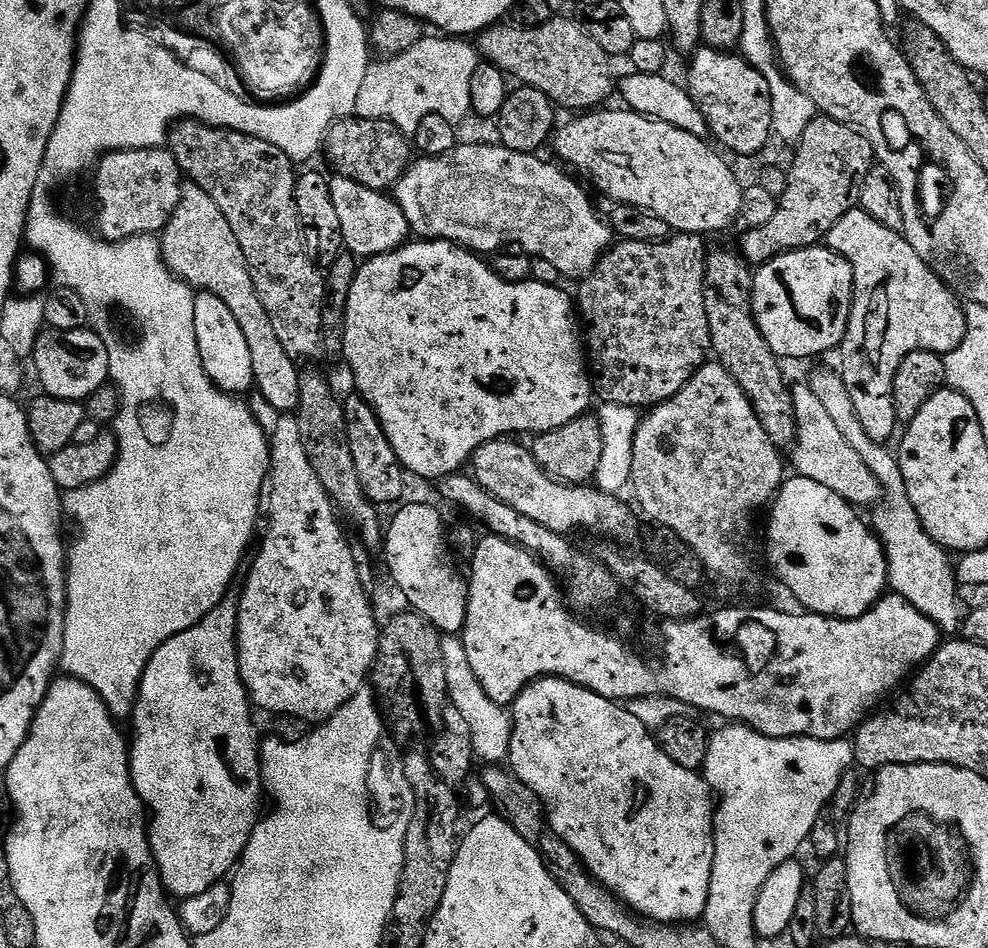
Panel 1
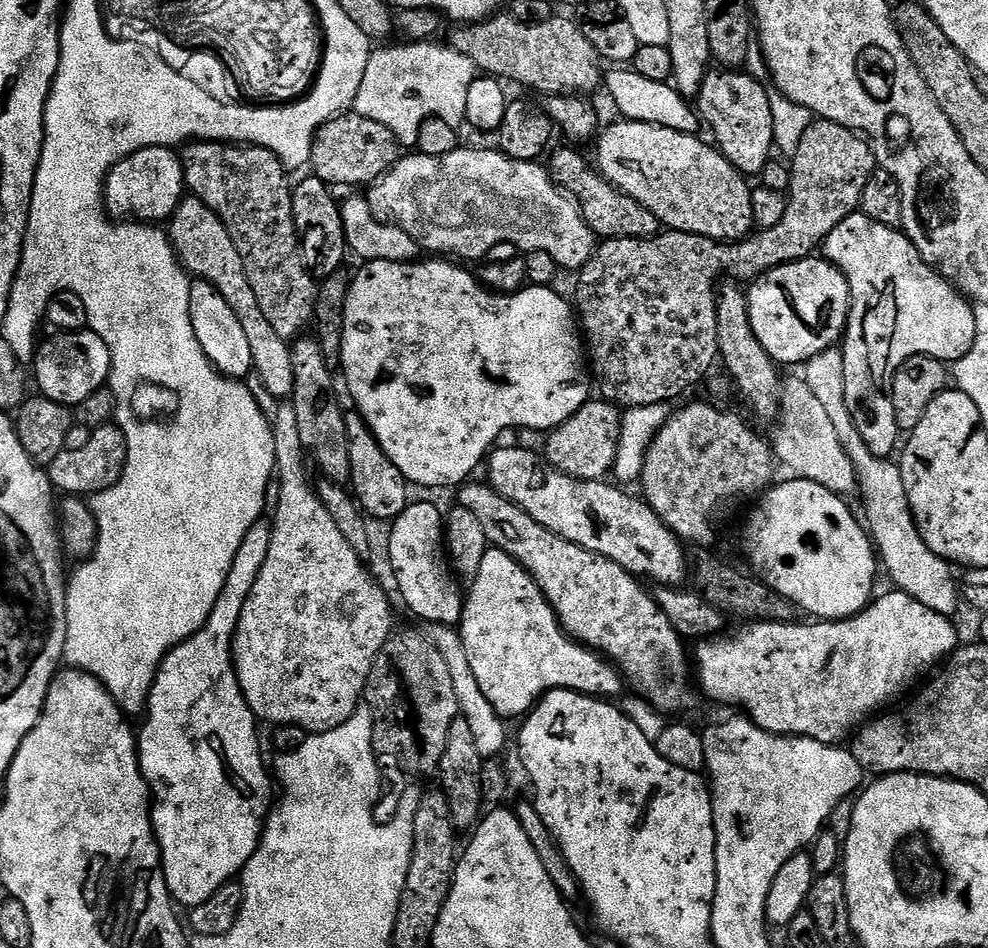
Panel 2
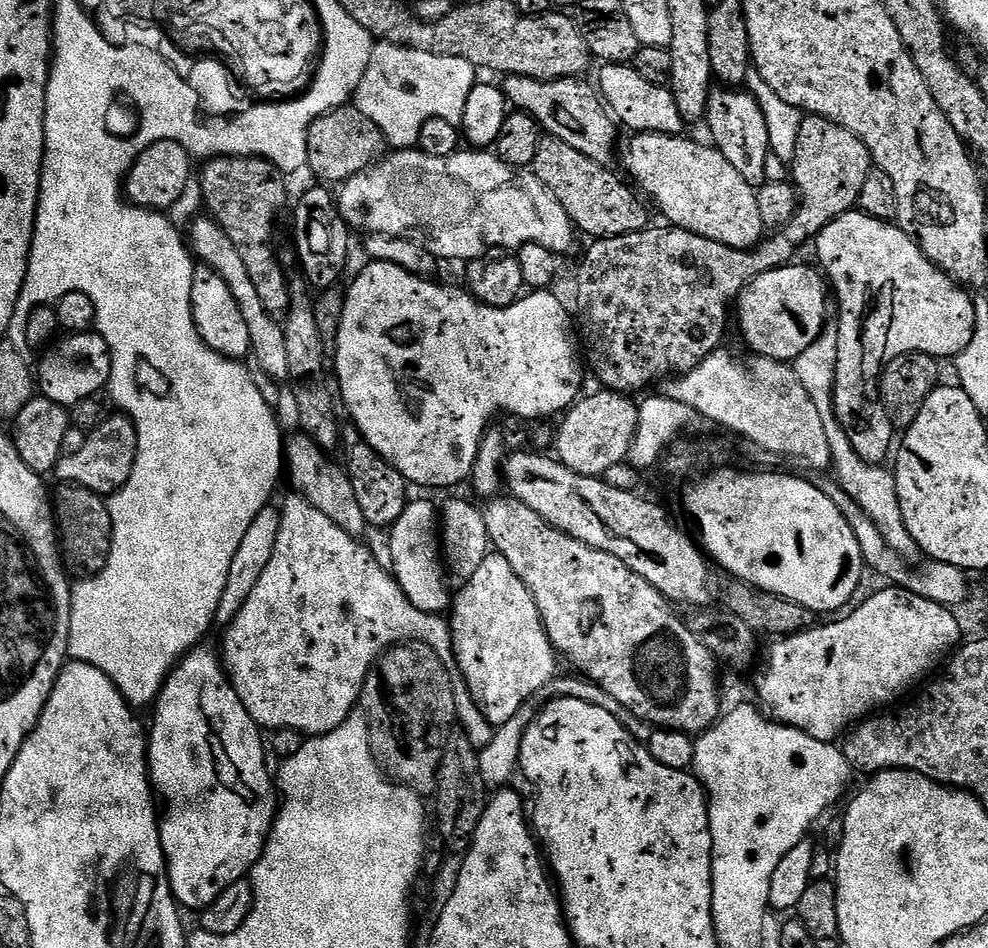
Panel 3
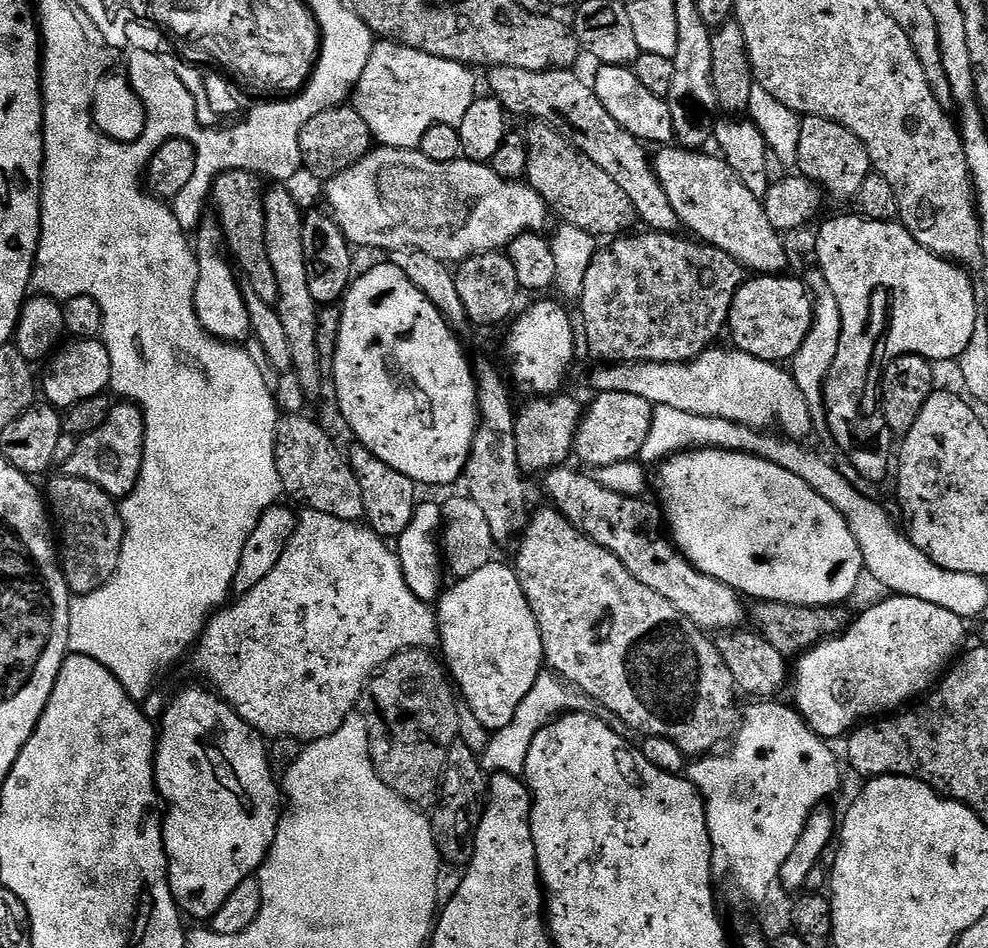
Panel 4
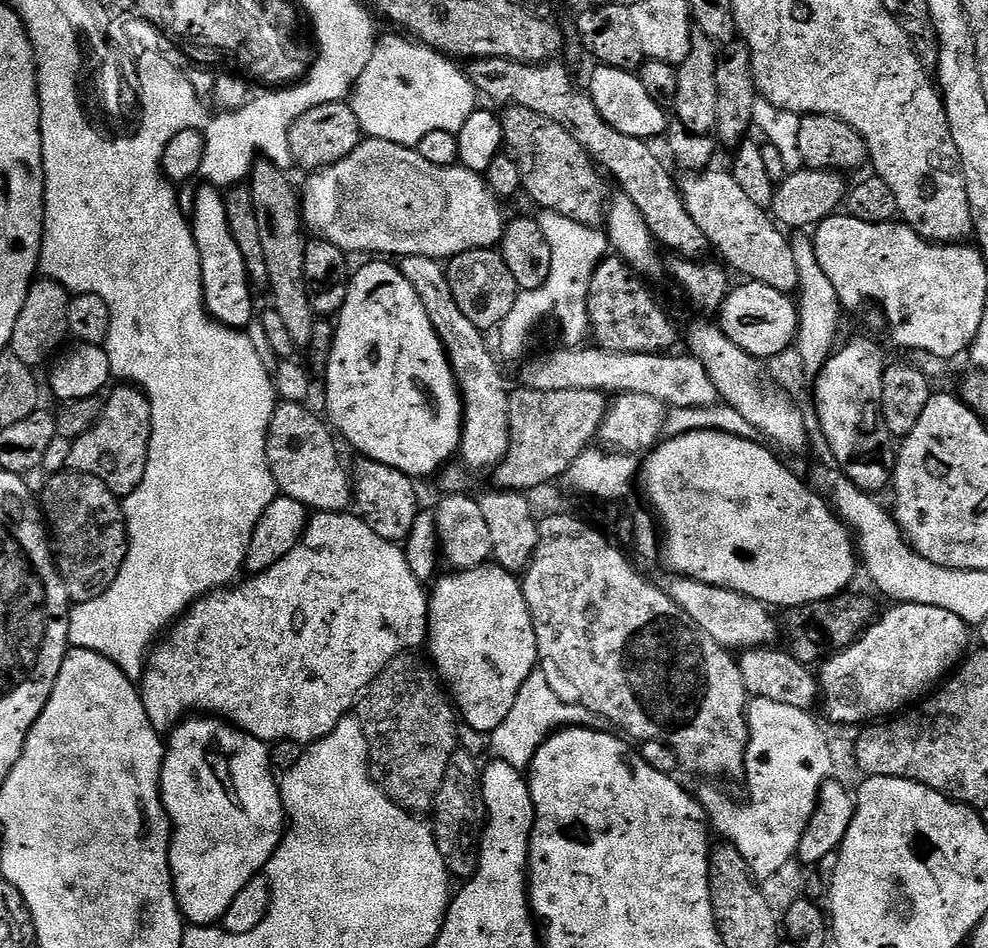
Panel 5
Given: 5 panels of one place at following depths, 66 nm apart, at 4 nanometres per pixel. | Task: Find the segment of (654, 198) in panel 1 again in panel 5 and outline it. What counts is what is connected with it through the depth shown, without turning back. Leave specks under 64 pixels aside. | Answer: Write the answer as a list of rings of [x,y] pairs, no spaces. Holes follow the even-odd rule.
[[[712,171],[685,175],[685,180],[681,179],[678,184],[686,210],[690,218],[694,218],[694,226],[702,230],[709,245],[713,249],[716,247],[717,254],[721,256],[717,257],[733,273],[741,272],[744,275],[741,277],[779,292],[795,293],[800,287],[800,275],[789,237],[783,236],[785,233],[765,209],[750,202],[742,186],[734,182],[731,171]]]

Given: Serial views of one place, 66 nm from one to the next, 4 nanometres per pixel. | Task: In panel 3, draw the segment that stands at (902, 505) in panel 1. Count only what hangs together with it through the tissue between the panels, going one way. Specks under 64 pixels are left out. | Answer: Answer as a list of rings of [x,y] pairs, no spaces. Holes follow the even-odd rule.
[[[835,326],[825,327],[824,333],[816,339],[814,346],[794,361],[798,374],[798,382],[810,394],[818,415],[822,418],[822,426],[826,429],[826,439],[830,442],[830,456],[835,479],[839,481],[842,490],[858,502],[858,506],[878,526],[878,534],[886,538],[889,548],[893,548],[904,557],[905,561],[912,562],[915,556],[921,555],[920,548],[910,538],[910,530],[906,530],[906,522],[902,518],[902,506],[898,502],[898,486],[896,477],[887,467],[866,462],[854,450],[850,438],[846,438],[846,430],[842,430],[842,422],[836,417],[834,406],[834,386],[836,385],[836,367],[838,366],[838,330]]]

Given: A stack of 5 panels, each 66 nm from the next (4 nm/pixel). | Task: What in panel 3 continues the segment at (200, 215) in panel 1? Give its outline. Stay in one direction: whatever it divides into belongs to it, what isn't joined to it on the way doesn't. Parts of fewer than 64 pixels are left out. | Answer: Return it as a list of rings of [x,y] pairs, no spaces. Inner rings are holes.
[[[201,215],[201,220],[196,220],[192,224],[192,240],[190,236],[190,251],[203,267],[214,270],[230,286],[230,294],[234,294],[234,302],[242,310],[242,318],[246,318],[246,327],[250,329],[250,336],[256,336],[256,340],[250,340],[252,347],[251,355],[256,356],[255,363],[261,368],[270,379],[277,382],[288,380],[290,365],[288,362],[288,352],[286,348],[286,334],[280,336],[284,331],[284,325],[277,317],[266,310],[266,305],[262,303],[262,297],[256,293],[254,282],[250,278],[250,273],[246,270],[246,265],[242,262],[242,257],[238,255],[238,249],[230,238],[226,238],[226,230],[218,226],[218,222],[211,216]]]

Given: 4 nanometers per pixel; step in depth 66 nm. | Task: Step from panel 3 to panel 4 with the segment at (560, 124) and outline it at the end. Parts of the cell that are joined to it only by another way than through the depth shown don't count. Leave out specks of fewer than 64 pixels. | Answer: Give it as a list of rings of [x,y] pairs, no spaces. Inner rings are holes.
[[[498,66],[487,69],[487,91],[495,96],[497,102],[503,106],[505,113],[512,115],[513,112],[516,116],[532,116],[528,118],[535,118],[537,121],[548,124],[554,130],[558,130],[558,134],[565,136],[582,154],[586,154],[586,158],[590,158],[590,162],[598,162],[598,166],[602,166],[602,170],[606,170],[606,174],[610,174],[610,178],[614,178],[614,182],[618,182],[618,186],[626,194],[626,198],[630,198],[639,223],[641,225],[644,223],[645,229],[654,232],[679,233],[682,228],[681,222],[674,214],[674,206],[670,206],[670,202],[662,190],[662,182],[656,176],[650,152],[648,156],[647,150],[649,151],[649,149],[637,140],[634,134],[622,130],[622,126],[618,126],[618,122],[614,122],[614,118],[610,118],[606,106],[602,106],[602,102],[598,102],[595,87],[589,81],[587,84],[582,77],[575,76],[574,73],[575,71],[566,68],[552,68],[549,72],[535,72],[534,70],[518,70],[514,66]]]

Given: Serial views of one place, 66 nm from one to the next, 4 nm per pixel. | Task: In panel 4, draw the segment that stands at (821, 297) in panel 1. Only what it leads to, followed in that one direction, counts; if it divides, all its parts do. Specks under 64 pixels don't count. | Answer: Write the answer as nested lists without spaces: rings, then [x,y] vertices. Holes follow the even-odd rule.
[[[760,274],[755,278],[745,279],[744,285],[734,294],[734,302],[730,306],[730,314],[728,315],[728,327],[726,329],[727,335],[732,335],[732,340],[739,351],[750,354],[754,358],[762,358],[768,360],[771,364],[780,364],[781,362],[791,361],[793,354],[802,346],[802,342],[806,338],[806,334],[812,325],[812,294],[808,290],[808,285],[803,279],[795,280],[789,274]]]

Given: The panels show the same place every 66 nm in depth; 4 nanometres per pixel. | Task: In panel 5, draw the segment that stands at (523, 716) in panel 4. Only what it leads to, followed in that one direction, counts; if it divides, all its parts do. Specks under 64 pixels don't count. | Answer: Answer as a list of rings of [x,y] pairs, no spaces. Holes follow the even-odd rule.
[[[542,668],[532,672],[530,678],[522,684],[518,692],[514,707],[506,716],[505,722],[498,730],[489,735],[490,756],[495,760],[505,761],[520,771],[527,771],[531,767],[534,754],[549,739],[553,732],[565,726],[590,726],[596,717],[583,705],[575,705],[575,710],[566,706],[556,694],[548,676]]]

